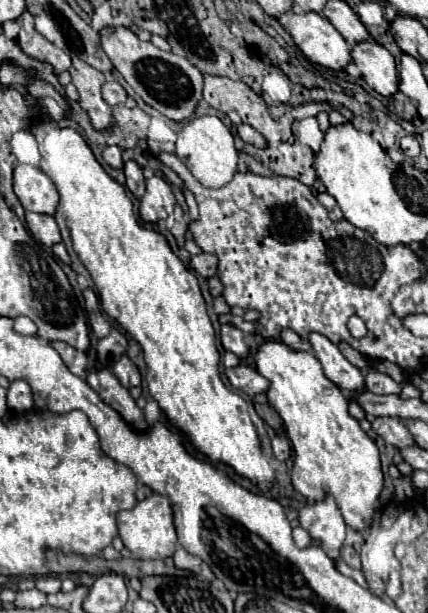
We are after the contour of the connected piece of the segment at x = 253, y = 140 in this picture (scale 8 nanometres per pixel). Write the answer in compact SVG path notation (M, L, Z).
M238 125L238 135L240 135L240 139L244 141L244 143L250 143L250 145L256 145L256 147L264 147L266 145L266 141L264 141L264 137L256 131L256 129L252 129L250 125Z

